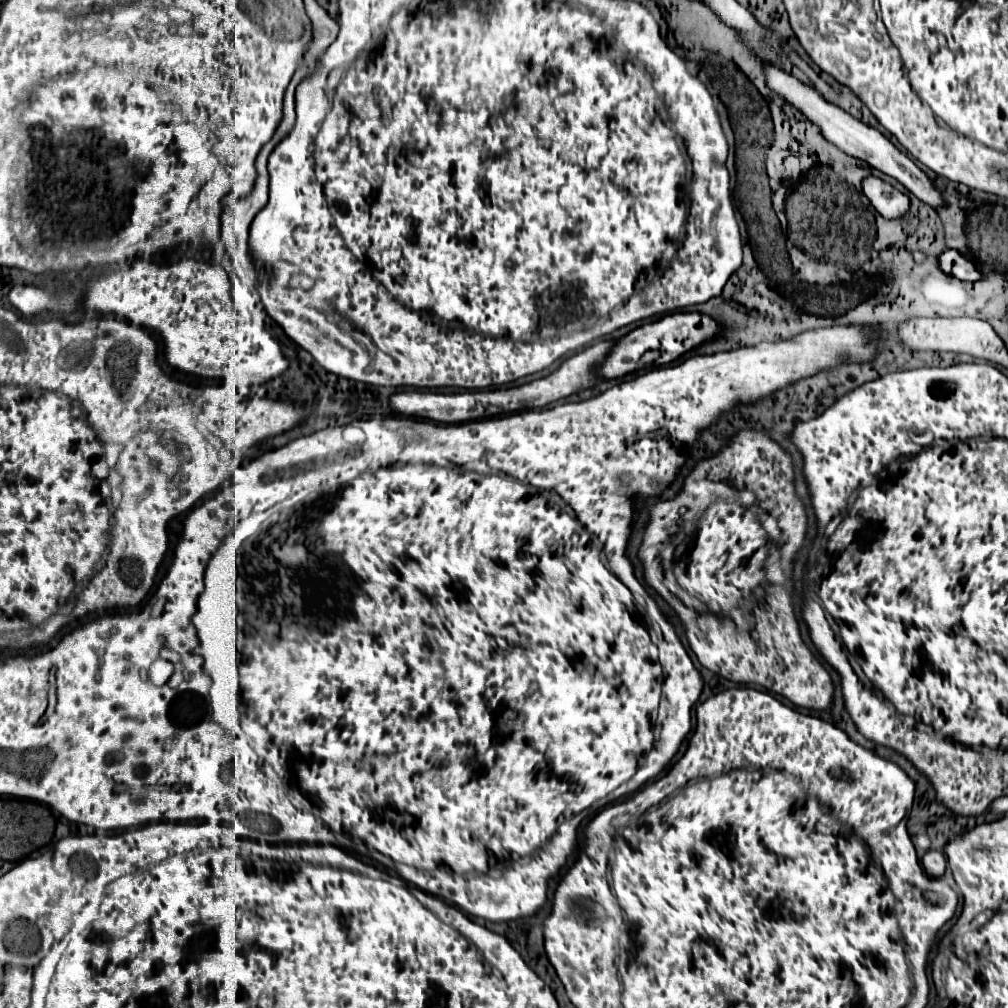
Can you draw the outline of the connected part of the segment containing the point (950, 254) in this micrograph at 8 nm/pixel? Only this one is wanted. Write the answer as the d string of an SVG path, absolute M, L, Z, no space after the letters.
M947 250L945 254L941 254L939 266L945 274L957 276L959 280L971 280L971 282L983 280L983 272L979 270L979 266L973 260L959 254L957 250Z

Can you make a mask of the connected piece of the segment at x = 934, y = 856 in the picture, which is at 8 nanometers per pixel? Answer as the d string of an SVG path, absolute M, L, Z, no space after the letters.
M929 850L929 852L921 858L921 864L923 864L925 872L927 872L929 876L933 876L933 878L943 876L945 866L947 866L943 852L937 852L937 850Z

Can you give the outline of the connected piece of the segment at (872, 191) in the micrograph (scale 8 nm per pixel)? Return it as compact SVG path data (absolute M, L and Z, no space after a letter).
M873 176L867 178L863 182L863 192L869 198L869 202L873 204L873 208L885 220L903 218L911 208L909 198L903 192L899 192L897 188L893 188L891 184L883 182L881 178L873 178Z

